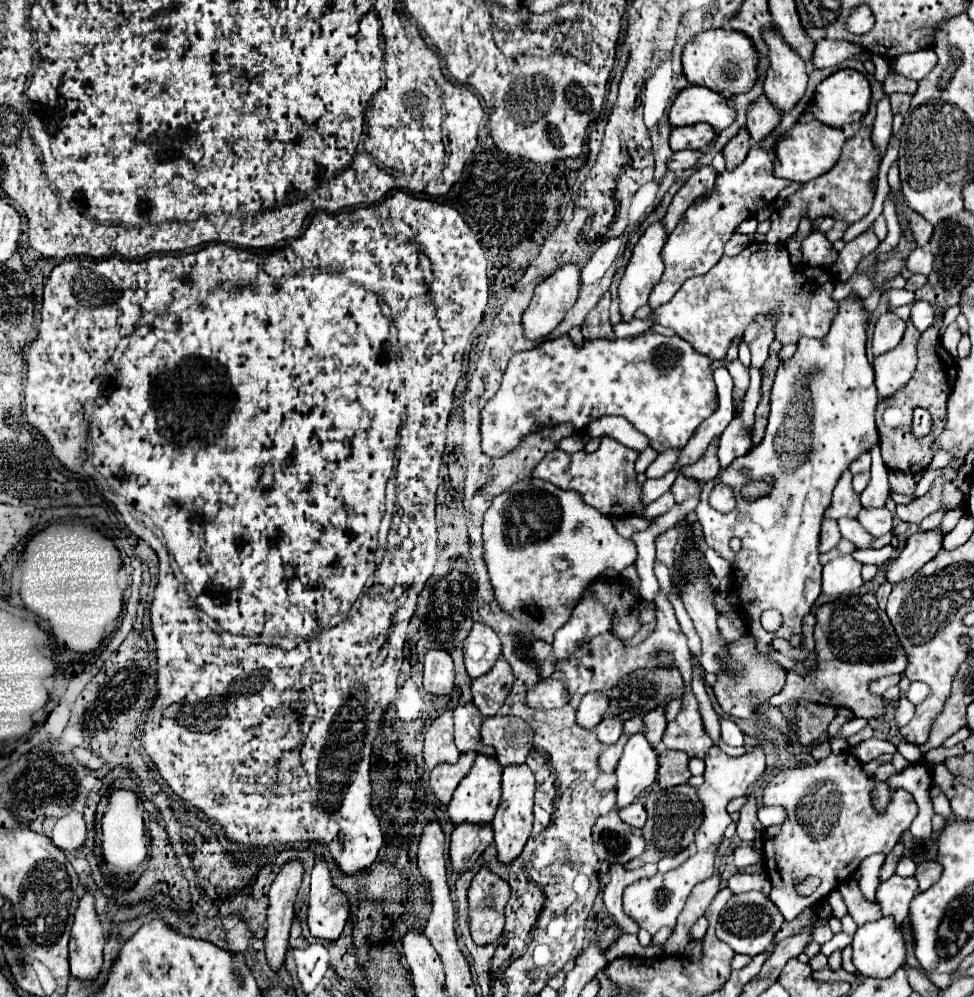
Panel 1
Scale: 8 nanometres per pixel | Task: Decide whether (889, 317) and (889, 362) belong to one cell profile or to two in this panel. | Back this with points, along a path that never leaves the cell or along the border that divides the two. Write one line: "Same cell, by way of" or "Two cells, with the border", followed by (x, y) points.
Two cells, with the border (875, 356), (883, 355), (898, 346), (898, 343), (902, 341), (902, 337), (904, 337), (907, 322)

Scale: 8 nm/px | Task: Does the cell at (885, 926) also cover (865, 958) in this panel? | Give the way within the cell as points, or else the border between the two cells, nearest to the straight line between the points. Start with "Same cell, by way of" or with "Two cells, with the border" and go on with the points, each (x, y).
Same cell, by way of (869, 947)

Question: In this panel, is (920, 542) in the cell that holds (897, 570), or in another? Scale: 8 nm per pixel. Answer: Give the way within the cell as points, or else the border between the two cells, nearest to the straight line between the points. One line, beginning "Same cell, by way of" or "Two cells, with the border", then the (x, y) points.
Same cell, by way of (913, 558)

